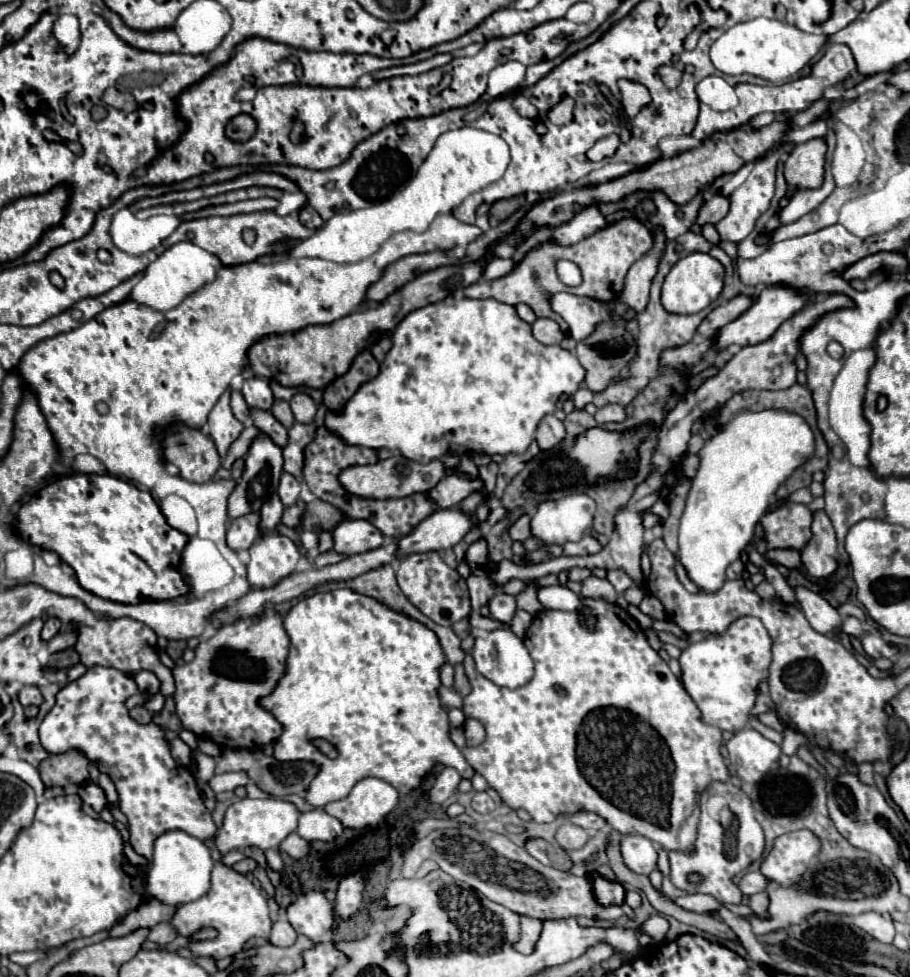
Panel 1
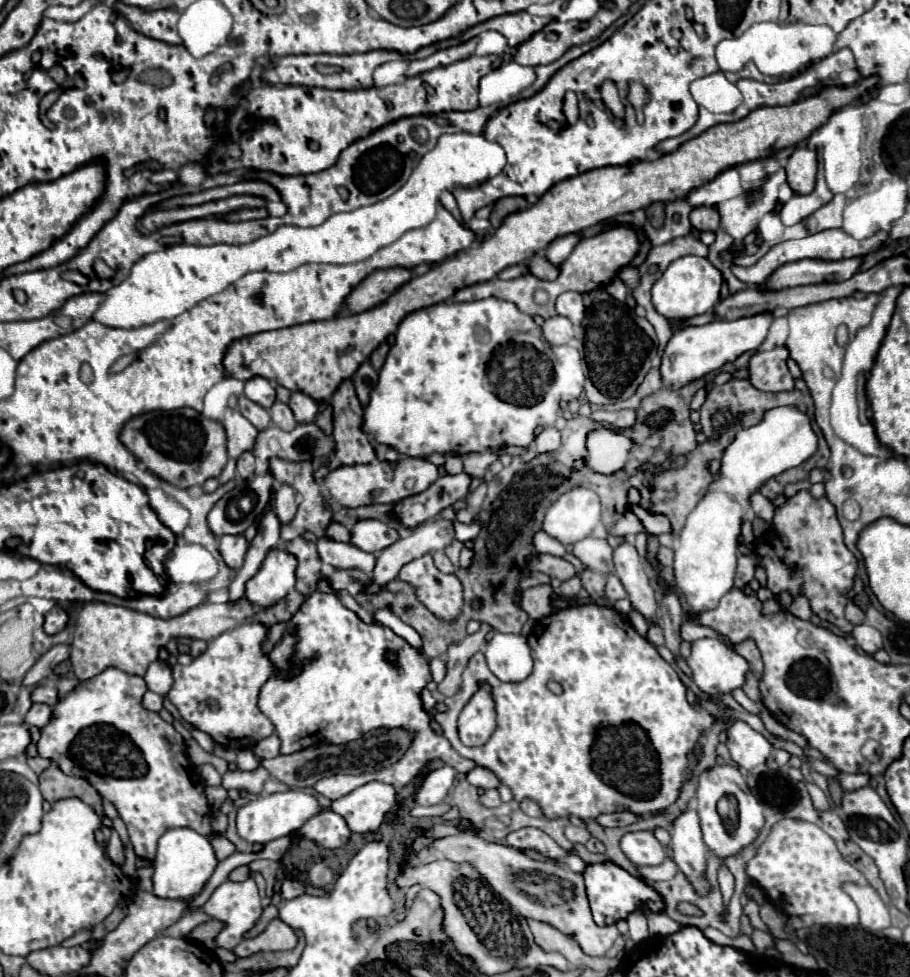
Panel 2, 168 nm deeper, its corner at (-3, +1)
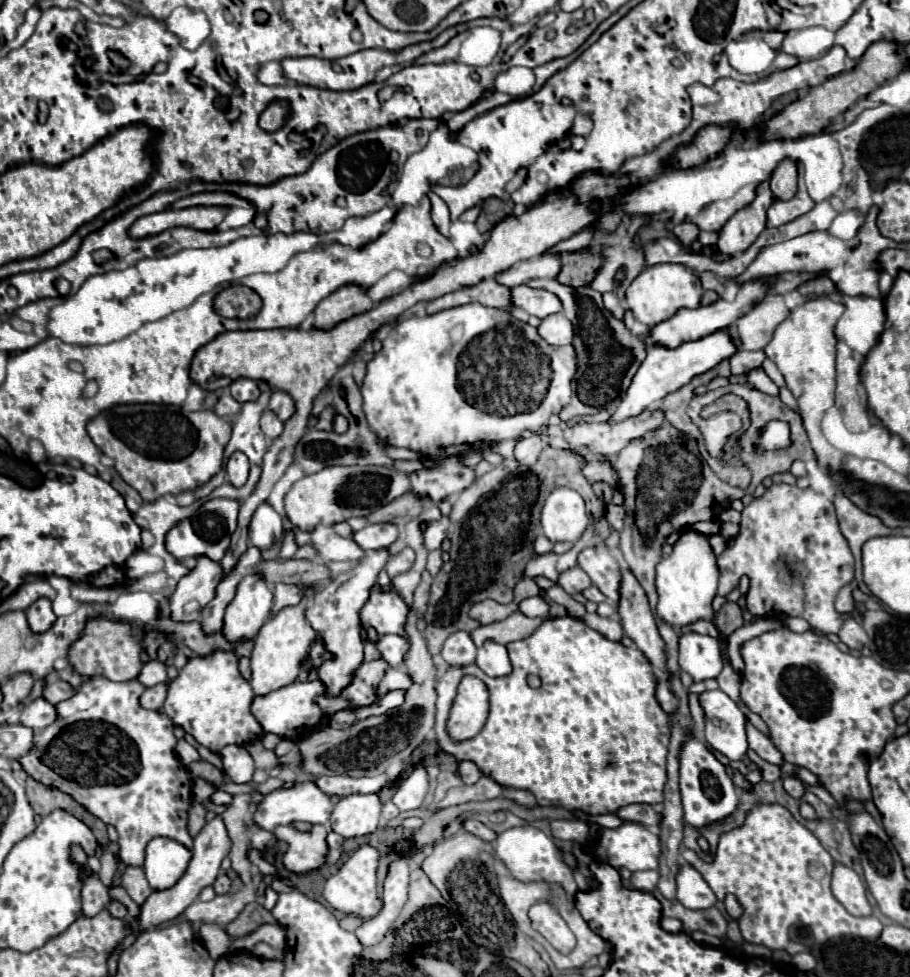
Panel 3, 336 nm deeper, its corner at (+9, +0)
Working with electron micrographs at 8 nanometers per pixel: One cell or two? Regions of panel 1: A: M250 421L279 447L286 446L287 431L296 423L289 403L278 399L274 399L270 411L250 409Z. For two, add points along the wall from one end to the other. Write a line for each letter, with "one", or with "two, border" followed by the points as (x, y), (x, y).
A: two, border (270, 411), (278, 420), (288, 430)

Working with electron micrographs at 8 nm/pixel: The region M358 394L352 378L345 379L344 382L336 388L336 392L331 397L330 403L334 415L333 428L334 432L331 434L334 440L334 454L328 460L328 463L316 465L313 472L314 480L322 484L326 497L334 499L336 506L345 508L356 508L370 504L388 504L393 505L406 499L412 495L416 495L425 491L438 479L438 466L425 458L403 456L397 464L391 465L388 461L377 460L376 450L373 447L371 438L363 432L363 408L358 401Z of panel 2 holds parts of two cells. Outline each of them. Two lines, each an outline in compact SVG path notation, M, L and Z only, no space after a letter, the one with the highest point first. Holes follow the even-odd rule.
M352 378L345 379L336 388L336 392L331 397L330 403L334 412L334 415L332 415L334 432L331 434L332 440L334 440L334 454L330 457L328 463L316 465L313 474L314 480L319 484L324 482L324 478L326 478L326 475L330 471L334 471L338 467L343 467L343 465L359 465L377 461L373 442L363 432L363 408L358 400L358 394L356 394L356 388Z
M403 456L395 465L379 460L359 465L343 465L326 475L322 487L326 497L332 497L336 501L336 506L356 508L370 504L393 505L428 489L438 479L438 473L438 466L425 458Z

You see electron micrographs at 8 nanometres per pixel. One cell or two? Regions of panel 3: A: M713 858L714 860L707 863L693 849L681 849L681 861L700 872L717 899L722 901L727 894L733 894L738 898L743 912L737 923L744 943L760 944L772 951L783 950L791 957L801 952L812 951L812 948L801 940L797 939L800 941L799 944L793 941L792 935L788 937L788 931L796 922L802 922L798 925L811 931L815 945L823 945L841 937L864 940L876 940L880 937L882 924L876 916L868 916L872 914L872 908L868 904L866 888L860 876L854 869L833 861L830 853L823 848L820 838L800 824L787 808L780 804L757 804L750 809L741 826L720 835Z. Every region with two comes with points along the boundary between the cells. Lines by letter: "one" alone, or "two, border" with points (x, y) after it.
A: two, border (835, 862), (830, 876), (831, 893), (853, 915), (867, 916)

